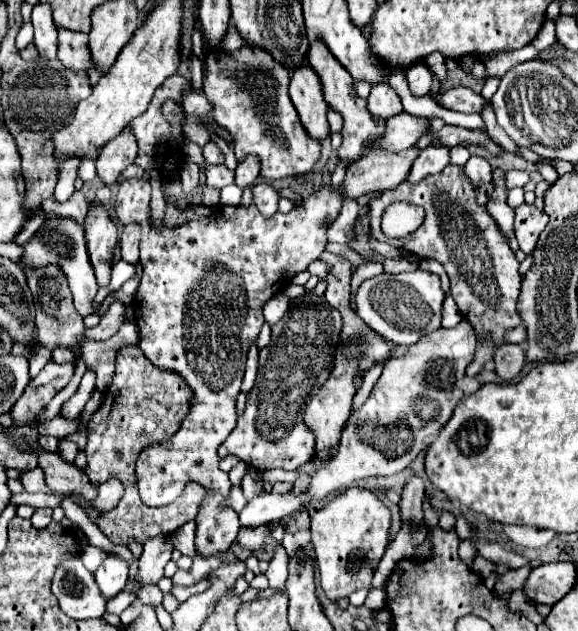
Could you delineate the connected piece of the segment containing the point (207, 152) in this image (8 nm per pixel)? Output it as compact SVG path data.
M210 141L206 147L202 147L202 151L204 151L204 159L206 159L206 163L210 163L210 165L224 164L224 155L220 153L220 149L218 149L212 141Z

